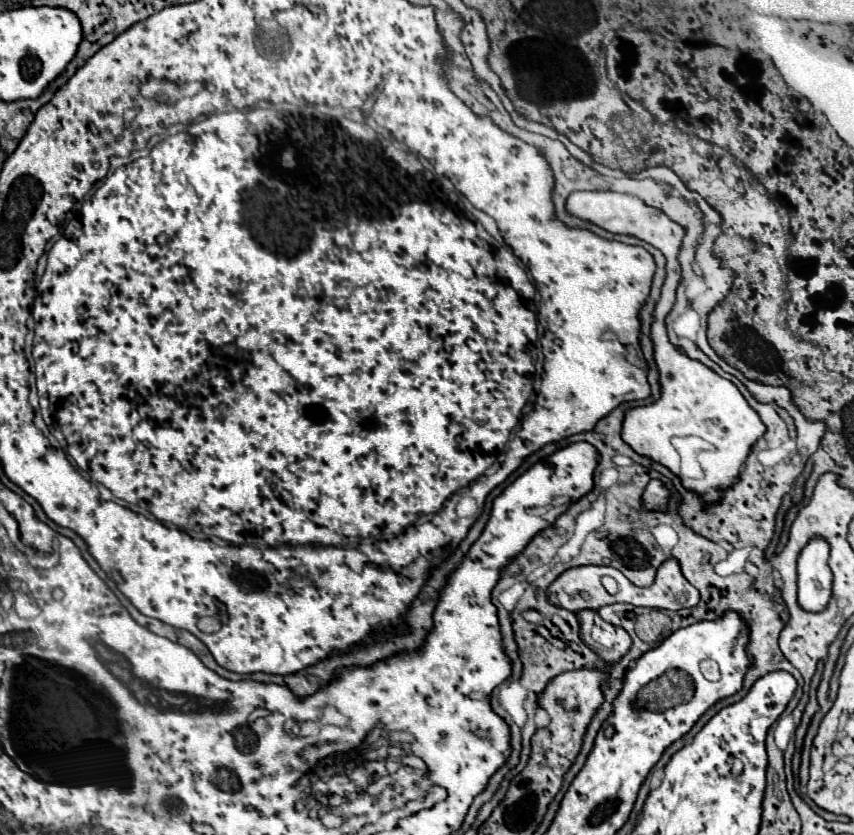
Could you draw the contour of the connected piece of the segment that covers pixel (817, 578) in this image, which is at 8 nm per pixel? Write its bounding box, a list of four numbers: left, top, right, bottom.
[798,535,832,611]

